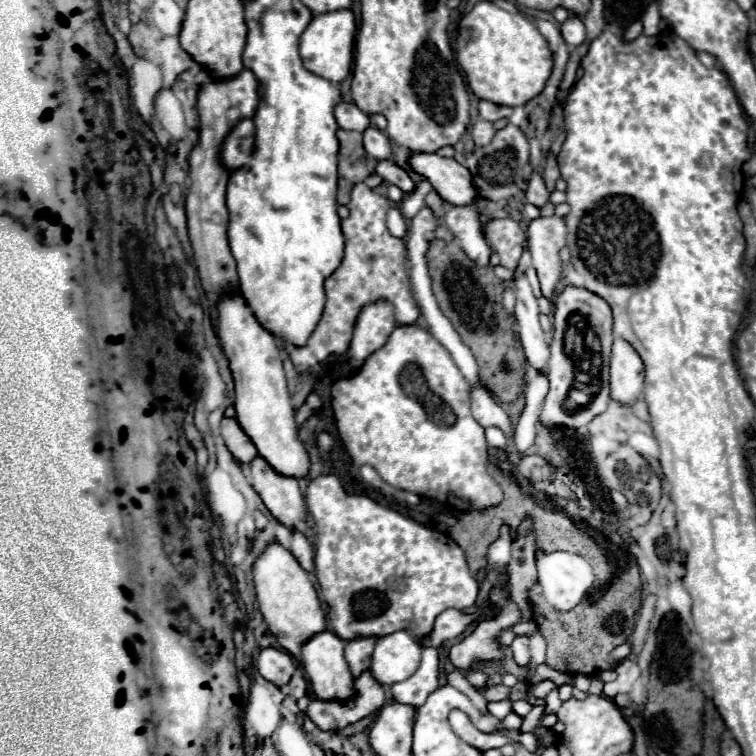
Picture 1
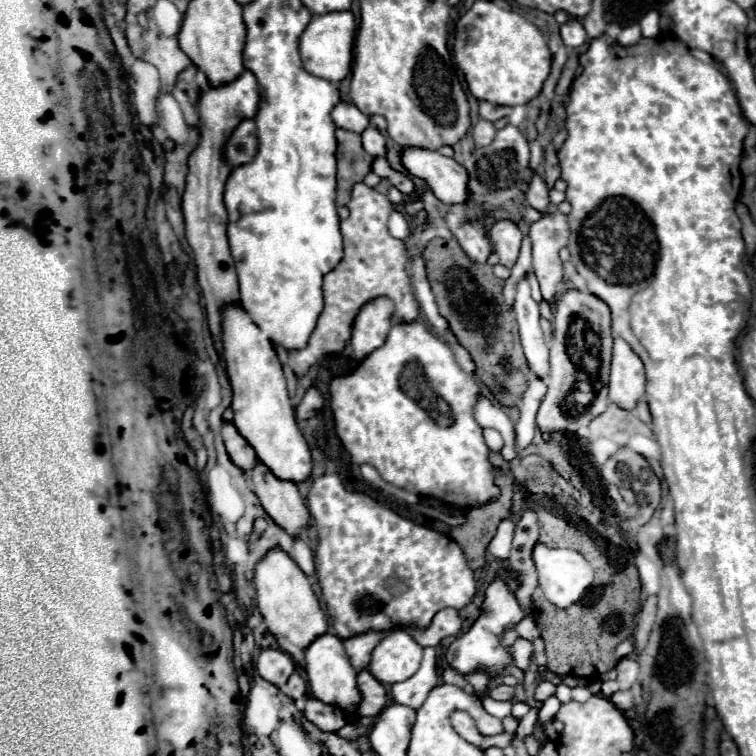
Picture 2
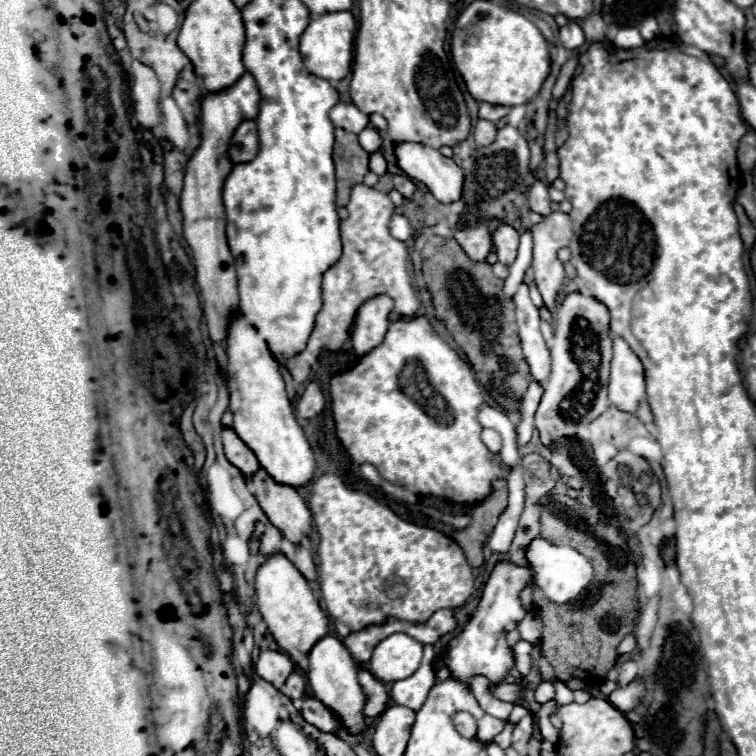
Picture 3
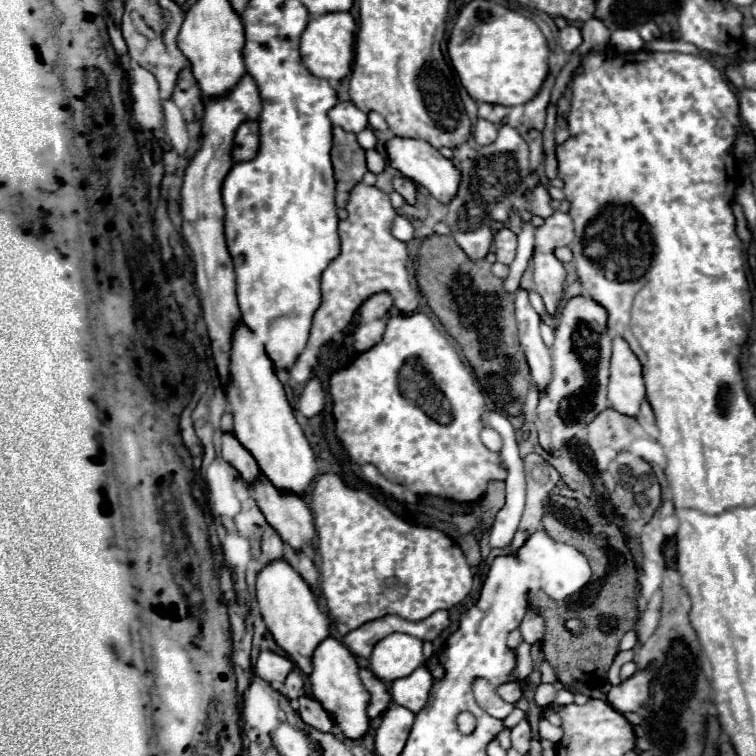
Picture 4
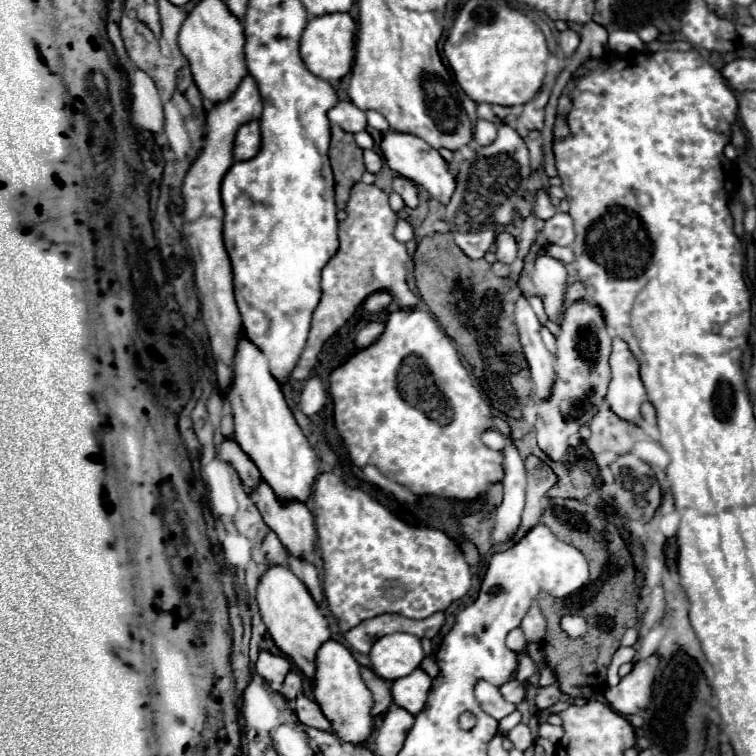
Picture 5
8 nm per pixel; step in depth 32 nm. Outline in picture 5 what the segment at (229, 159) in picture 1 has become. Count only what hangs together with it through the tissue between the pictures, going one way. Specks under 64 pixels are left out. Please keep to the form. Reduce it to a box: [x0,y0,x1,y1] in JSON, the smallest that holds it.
[234,120,260,160]

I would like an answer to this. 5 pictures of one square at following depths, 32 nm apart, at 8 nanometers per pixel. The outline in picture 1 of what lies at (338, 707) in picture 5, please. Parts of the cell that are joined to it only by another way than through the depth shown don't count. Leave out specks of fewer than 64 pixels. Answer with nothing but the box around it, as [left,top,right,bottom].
[302,632,354,702]

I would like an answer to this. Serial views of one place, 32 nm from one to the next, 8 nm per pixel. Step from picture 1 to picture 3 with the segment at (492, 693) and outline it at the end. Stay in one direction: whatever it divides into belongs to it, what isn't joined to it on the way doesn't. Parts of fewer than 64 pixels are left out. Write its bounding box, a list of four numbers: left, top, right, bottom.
[494,682,520,702]

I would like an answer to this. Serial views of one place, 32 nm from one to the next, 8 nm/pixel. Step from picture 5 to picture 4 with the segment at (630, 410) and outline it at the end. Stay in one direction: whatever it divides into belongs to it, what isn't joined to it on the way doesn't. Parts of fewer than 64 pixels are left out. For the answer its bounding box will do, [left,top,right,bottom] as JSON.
[608,338,646,418]

